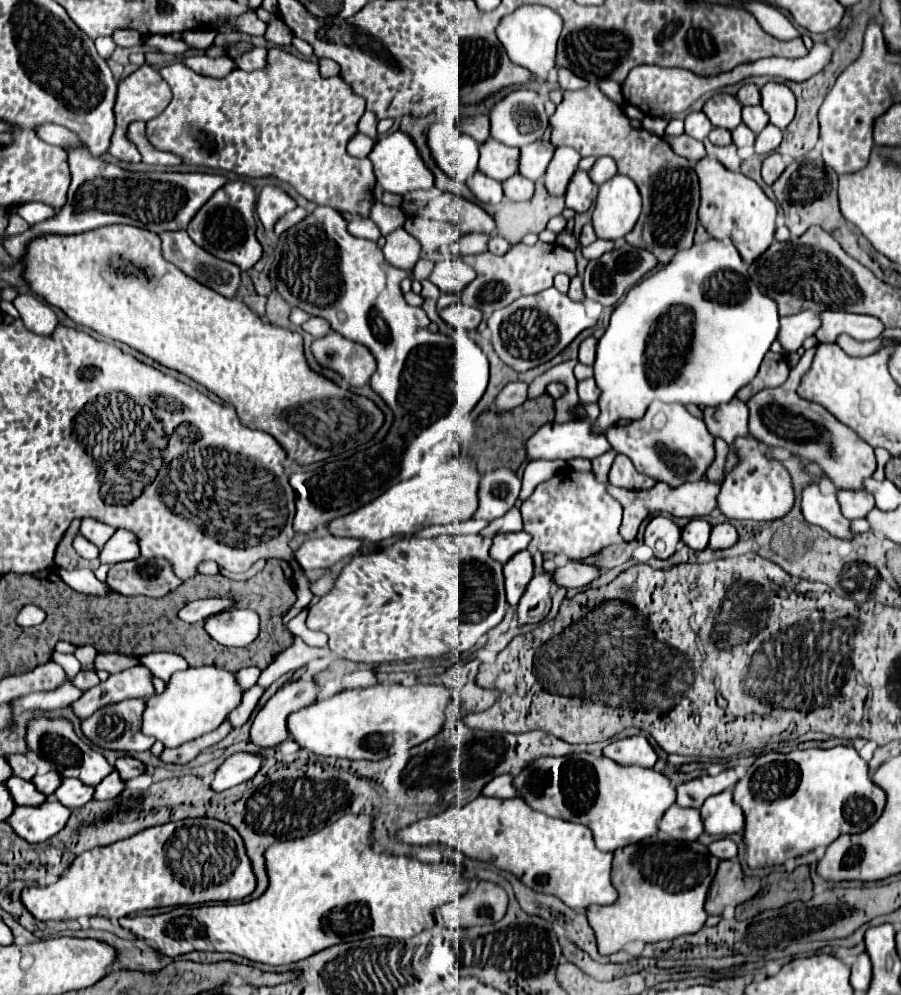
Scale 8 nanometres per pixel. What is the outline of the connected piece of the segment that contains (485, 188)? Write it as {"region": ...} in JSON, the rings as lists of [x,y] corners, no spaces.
{"region":[[[477,173],[475,179],[469,179],[469,189],[473,191],[473,195],[483,201],[483,203],[501,203],[503,201],[503,187],[499,181],[489,179],[487,175]]]}

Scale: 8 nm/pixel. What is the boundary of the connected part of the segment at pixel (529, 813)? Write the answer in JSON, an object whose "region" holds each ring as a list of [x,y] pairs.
{"region":[[[479,795],[461,807],[421,819],[397,833],[399,841],[409,845],[445,843],[465,857],[489,861],[499,869],[511,871],[527,887],[555,895],[571,909],[589,905],[611,905],[617,901],[617,889],[611,883],[613,853],[603,853],[595,847],[593,833],[585,825],[549,817],[529,807],[521,797],[495,799]]]}

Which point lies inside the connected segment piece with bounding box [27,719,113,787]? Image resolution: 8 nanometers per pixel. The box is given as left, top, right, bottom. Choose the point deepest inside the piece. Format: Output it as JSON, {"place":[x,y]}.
{"place":[54,740]}

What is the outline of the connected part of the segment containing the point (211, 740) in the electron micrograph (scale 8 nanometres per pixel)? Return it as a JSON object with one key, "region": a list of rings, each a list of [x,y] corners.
{"region":[[[223,721],[215,731],[199,737],[199,739],[193,739],[189,743],[183,743],[181,747],[175,747],[175,749],[165,749],[161,753],[161,761],[165,763],[189,763],[191,759],[195,759],[203,749],[219,743],[227,733],[231,731],[231,723],[229,721]]]}

